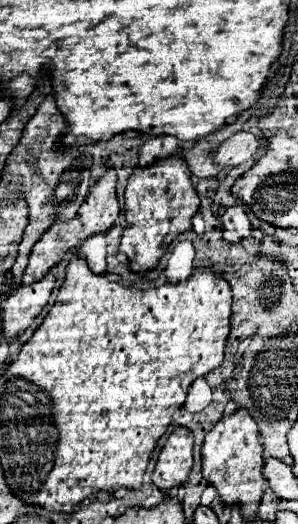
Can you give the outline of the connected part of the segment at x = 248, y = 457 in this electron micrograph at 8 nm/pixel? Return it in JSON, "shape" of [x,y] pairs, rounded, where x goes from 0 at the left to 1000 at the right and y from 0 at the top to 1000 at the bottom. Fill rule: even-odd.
{"shape":[[[799,781],[779,792],[745,792],[738,803],[691,826],[678,849],[678,906],[711,922],[765,964],[846,964],[872,960],[886,941],[886,868],[872,845],[872,823],[859,800],[826,781]]]}

